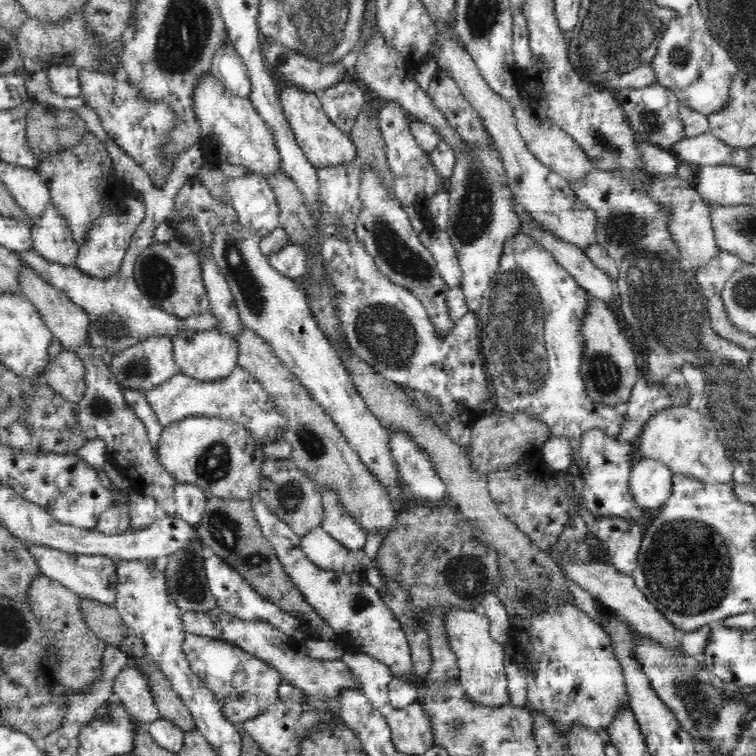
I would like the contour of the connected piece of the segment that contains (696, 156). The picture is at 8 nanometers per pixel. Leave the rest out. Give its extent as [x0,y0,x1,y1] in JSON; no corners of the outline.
[670,130,750,170]

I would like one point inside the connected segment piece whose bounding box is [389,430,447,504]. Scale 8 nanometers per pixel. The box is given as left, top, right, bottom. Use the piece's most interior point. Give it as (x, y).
(421, 482)

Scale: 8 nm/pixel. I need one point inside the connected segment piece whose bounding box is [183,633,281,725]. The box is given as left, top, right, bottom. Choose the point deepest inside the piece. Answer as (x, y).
(244, 685)

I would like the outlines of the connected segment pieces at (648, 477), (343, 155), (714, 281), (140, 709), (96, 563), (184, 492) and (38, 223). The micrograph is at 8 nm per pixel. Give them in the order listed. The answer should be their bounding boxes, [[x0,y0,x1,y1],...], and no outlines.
[[629,458,673,509],[278,84,357,170],[696,249,745,294],[112,666,161,724],[26,544,117,606],[173,484,209,526],[32,204,79,267]]

